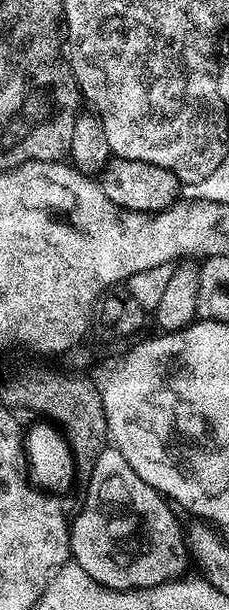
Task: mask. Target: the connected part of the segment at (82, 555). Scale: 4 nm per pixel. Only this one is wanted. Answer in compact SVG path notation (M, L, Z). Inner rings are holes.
M108 446L101 454L101 458L97 458L97 466L93 466L93 474L85 482L85 488L87 488L87 497L83 500L83 509L80 510L76 520L70 521L69 531L71 534L71 560L79 564L81 570L85 570L85 574L89 574L89 578L93 578L98 584L104 584L107 588L117 588L120 592L129 592L133 588L152 588L158 584L168 584L169 581L178 580L186 573L183 571L186 570L187 564L189 568L189 553L185 539L185 528L184 525L179 525L179 520L175 517L176 509L156 488L149 486L149 482L145 482L137 475L133 466L129 466L129 462L125 462L125 458L119 453L118 448Z

